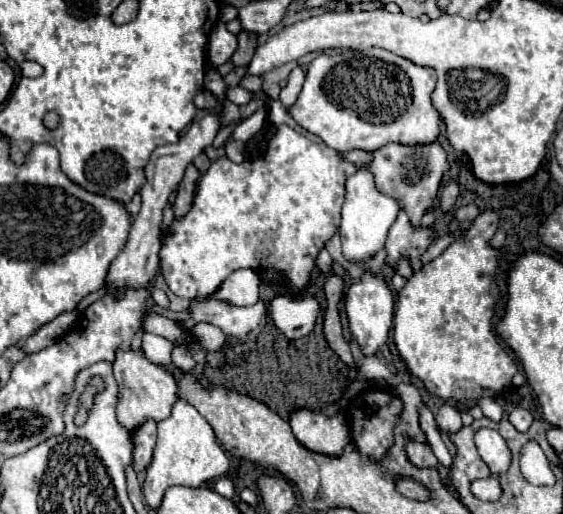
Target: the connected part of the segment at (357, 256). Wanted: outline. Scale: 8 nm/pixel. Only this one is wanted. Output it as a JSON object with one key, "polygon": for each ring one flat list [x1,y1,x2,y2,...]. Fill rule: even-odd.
{"polygon":[[365,167,359,169,351,179,347,179,347,195,345,195,341,225,339,225,343,257,351,263,367,263,369,259,373,259,375,253,379,253,385,247,387,231,393,225,397,213,399,213,399,203,395,203,395,199,375,191,371,173]]}

